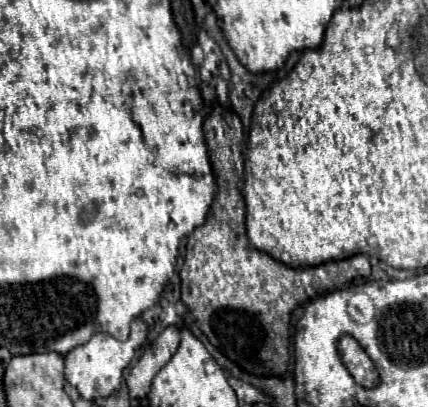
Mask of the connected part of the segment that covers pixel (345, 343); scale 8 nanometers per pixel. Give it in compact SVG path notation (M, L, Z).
M346 334L338 340L338 354L342 358L342 364L362 388L374 388L380 384L380 376L374 368L374 362L352 336Z

